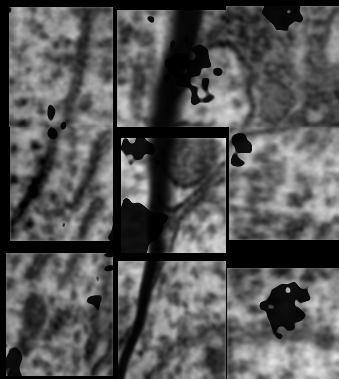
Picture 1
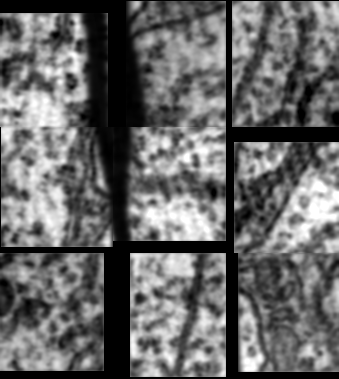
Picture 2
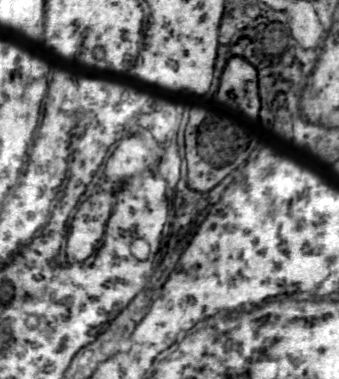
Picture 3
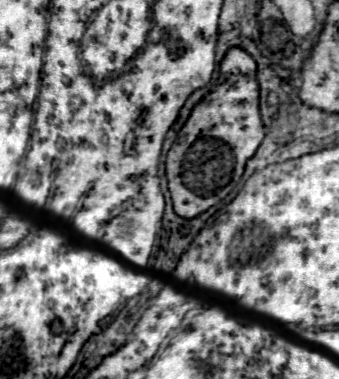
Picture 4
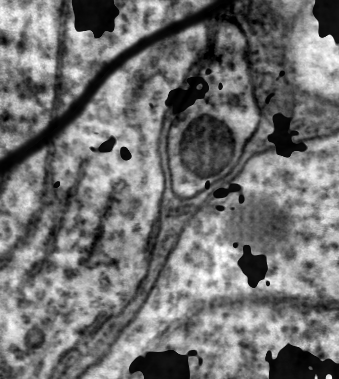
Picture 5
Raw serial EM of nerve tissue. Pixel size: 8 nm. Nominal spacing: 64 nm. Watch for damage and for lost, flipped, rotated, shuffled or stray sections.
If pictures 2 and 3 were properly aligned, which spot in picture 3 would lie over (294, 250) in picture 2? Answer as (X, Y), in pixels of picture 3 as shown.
(156, 356)

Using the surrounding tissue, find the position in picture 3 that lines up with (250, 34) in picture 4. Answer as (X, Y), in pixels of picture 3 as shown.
(249, 41)

